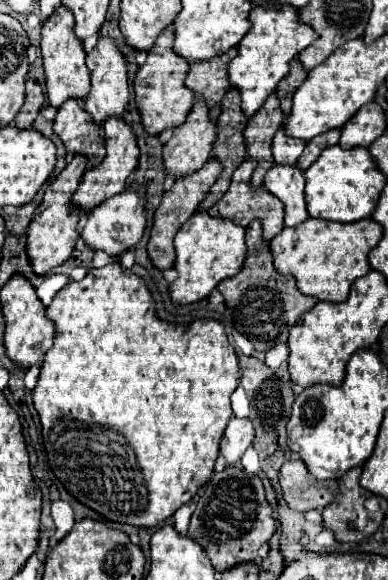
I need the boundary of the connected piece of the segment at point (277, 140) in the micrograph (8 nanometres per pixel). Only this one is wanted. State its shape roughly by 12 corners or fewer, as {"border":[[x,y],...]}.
{"border":[[280,129],[272,141],[276,165],[294,165],[306,141],[286,137]]}

